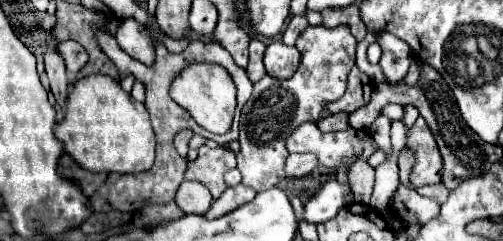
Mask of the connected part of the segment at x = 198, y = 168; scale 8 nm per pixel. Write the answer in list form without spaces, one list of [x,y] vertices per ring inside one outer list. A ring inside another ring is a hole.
[[[202,146],[198,148],[198,158],[188,164],[186,180],[202,182],[216,200],[228,188],[224,182],[224,172],[228,172],[234,166],[236,166],[236,156],[228,148],[218,146],[212,150],[208,146]]]

